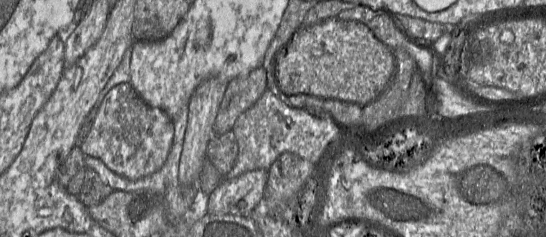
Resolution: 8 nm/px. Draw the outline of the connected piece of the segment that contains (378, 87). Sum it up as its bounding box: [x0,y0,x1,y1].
[275,19,395,104]

